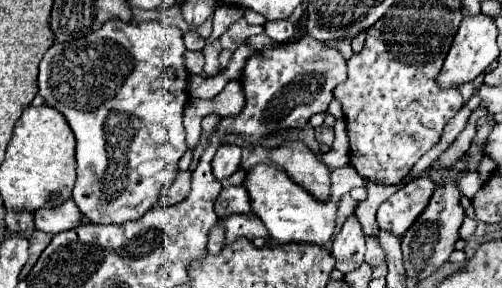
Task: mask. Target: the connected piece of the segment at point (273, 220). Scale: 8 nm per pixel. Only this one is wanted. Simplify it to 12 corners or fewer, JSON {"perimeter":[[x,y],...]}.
{"perimeter":[[258,164],[244,186],[276,242],[324,246],[344,194],[364,186],[354,168],[330,172],[326,202],[282,168]]}

